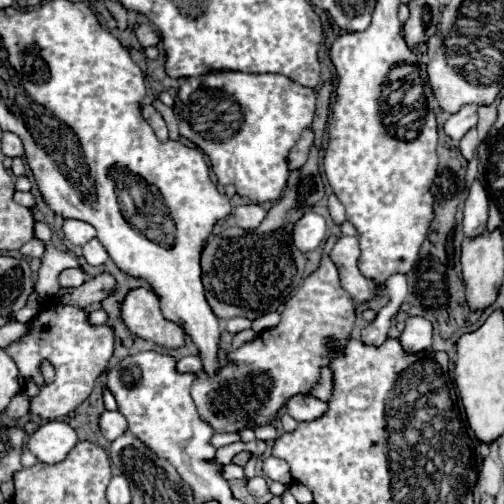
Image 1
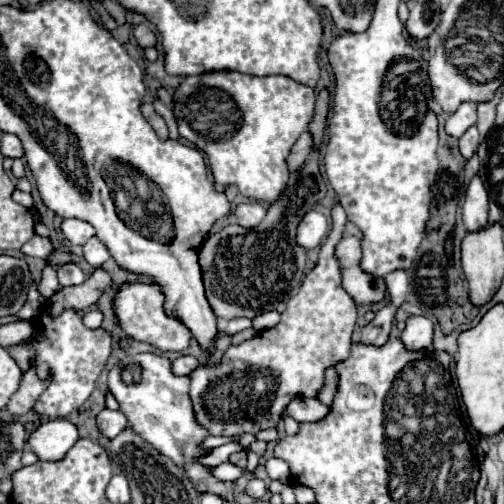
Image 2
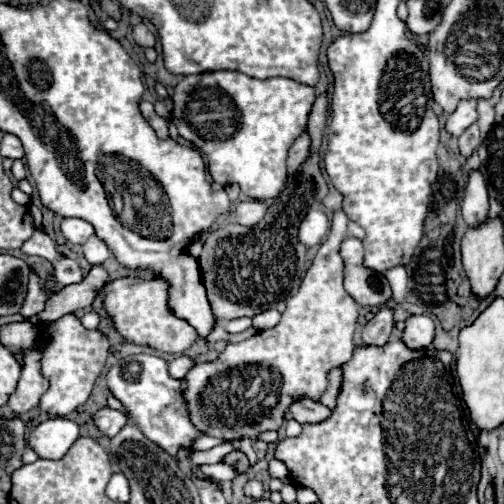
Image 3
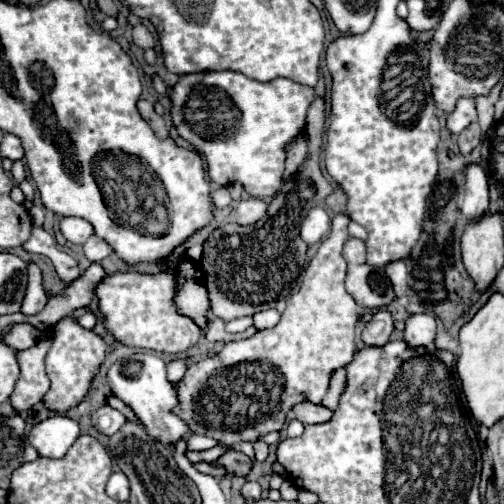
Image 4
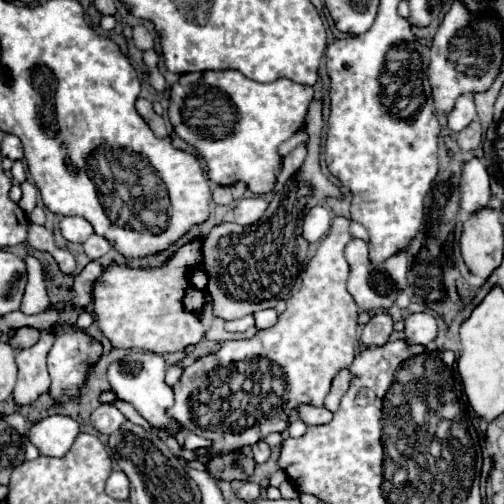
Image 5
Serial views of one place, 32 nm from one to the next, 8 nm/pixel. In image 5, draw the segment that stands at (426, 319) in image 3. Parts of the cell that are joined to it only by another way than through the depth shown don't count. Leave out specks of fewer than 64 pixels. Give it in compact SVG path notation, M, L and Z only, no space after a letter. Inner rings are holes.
M416 312L416 314L410 314L406 320L406 340L412 342L412 344L428 344L436 338L436 332L438 332L438 324L436 324L436 318L428 312Z

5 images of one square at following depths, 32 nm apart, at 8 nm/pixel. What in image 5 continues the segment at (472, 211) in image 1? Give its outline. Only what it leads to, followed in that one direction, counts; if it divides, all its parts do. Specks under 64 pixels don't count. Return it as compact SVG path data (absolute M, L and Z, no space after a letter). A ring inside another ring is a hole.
M472 156L462 166L462 182L460 182L460 208L464 212L476 212L476 208L488 206L490 200L490 174L482 158Z

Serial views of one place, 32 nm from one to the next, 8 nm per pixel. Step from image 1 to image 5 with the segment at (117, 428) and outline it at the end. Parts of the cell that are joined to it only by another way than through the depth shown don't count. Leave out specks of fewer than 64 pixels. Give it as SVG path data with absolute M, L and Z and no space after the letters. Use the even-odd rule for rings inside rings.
M102 404L92 412L92 426L100 434L112 434L116 428L120 428L124 420L124 414L112 404Z

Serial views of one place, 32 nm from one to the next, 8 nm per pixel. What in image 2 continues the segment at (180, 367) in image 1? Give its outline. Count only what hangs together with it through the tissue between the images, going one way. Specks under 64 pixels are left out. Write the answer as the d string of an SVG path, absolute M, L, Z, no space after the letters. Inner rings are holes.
M180 356L180 358L176 358L174 362L172 362L172 372L176 374L176 376L186 376L186 374L190 374L194 368L198 368L198 360L194 358L194 356Z

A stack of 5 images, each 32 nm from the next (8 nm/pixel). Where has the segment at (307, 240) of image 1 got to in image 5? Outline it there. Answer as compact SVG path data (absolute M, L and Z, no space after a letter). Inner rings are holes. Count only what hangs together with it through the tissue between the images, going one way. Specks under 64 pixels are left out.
M314 206L308 210L308 216L304 218L304 238L308 242L320 240L324 234L328 234L332 224L332 216L328 208L324 206Z

